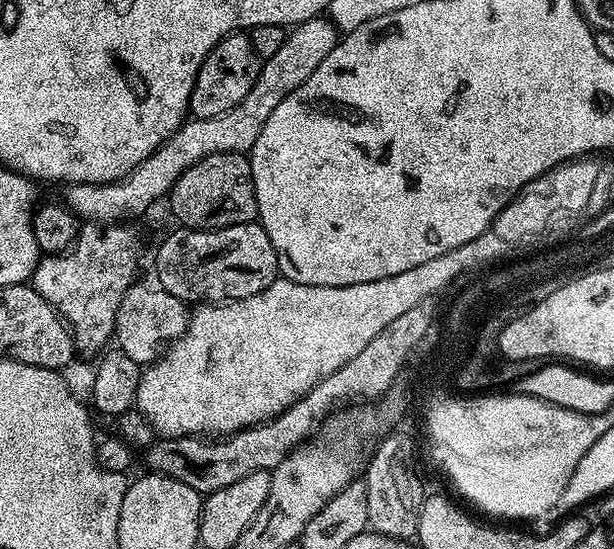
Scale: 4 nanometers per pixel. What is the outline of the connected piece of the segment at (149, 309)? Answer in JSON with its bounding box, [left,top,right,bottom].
[114,283,189,363]

